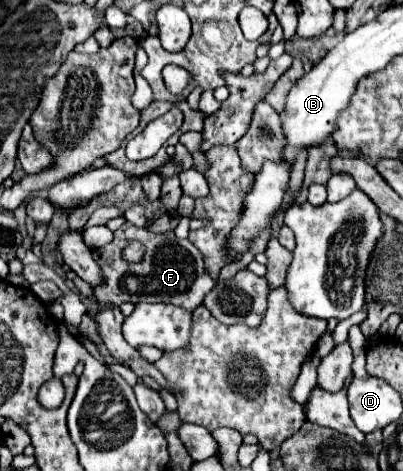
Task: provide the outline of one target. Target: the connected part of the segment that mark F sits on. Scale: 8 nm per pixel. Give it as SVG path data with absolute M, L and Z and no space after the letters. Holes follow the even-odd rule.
M124 223L118 231L114 231L112 243L94 249L92 253L106 277L104 287L94 289L94 297L98 303L112 303L114 307L120 307L122 303L140 303L140 301L172 303L188 311L194 311L198 305L202 305L204 295L214 287L212 277L204 269L200 251L188 239L178 239L172 231L164 235L152 235L152 231L144 227ZM130 241L146 243L146 257L142 263L126 263L122 259L122 249Z

